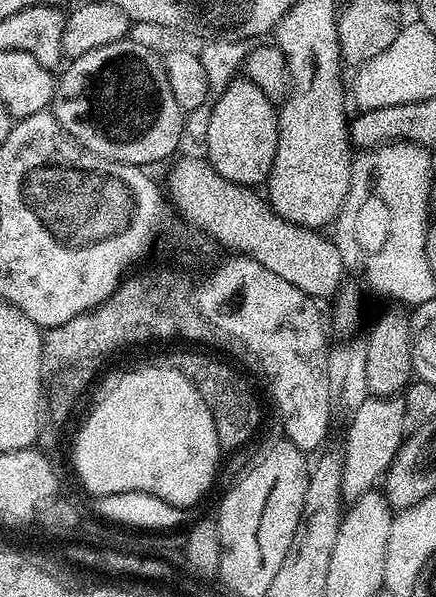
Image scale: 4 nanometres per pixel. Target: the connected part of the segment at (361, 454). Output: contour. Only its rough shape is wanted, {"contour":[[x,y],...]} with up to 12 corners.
{"contour":[[370,395],[345,433],[341,500],[374,488],[407,436],[400,396]]}

